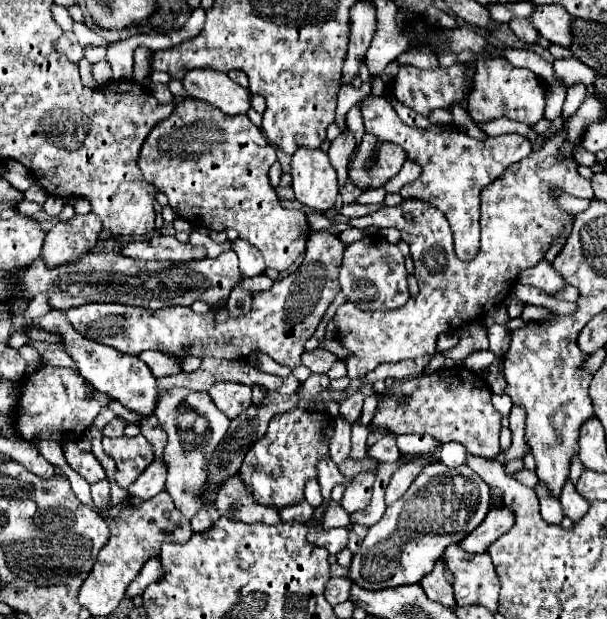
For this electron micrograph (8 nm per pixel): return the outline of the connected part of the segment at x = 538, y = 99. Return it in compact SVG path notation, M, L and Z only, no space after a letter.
M505 58L477 62L475 82L469 94L469 108L467 108L469 116L477 124L487 124L487 122L507 116L509 120L517 120L527 126L533 126L539 120L543 120L543 110L545 110L545 90L531 70L515 68Z

